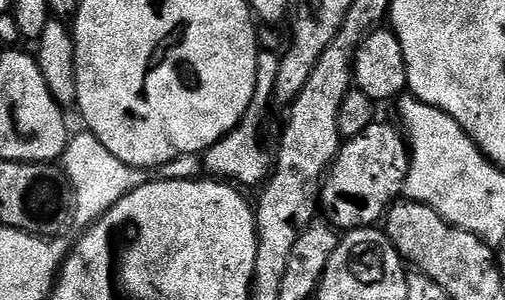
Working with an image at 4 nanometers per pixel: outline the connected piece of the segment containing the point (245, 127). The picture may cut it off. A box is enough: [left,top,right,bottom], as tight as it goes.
[203,49,281,180]

